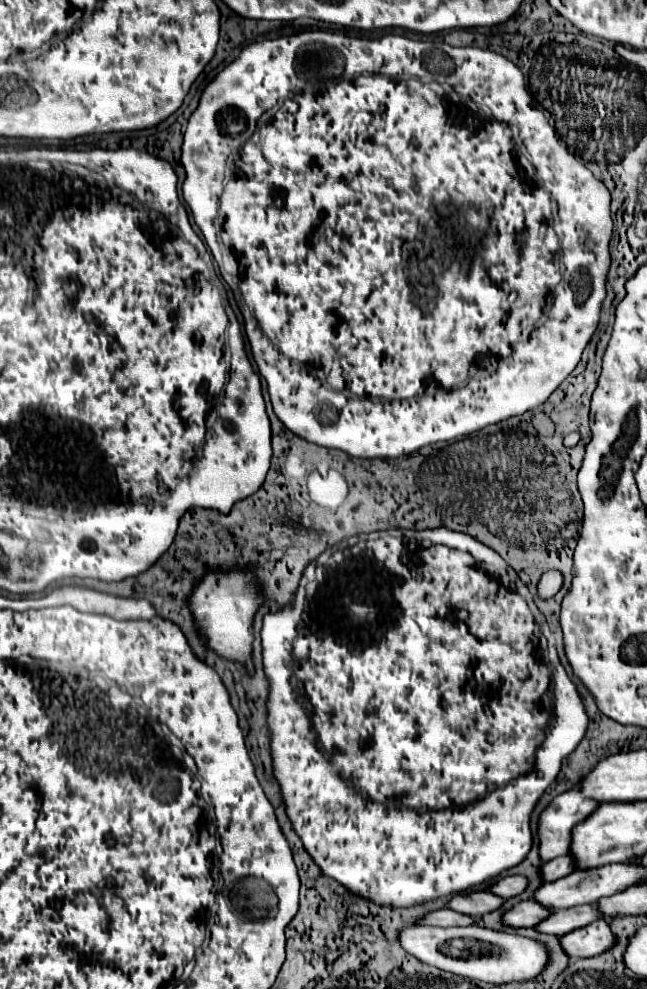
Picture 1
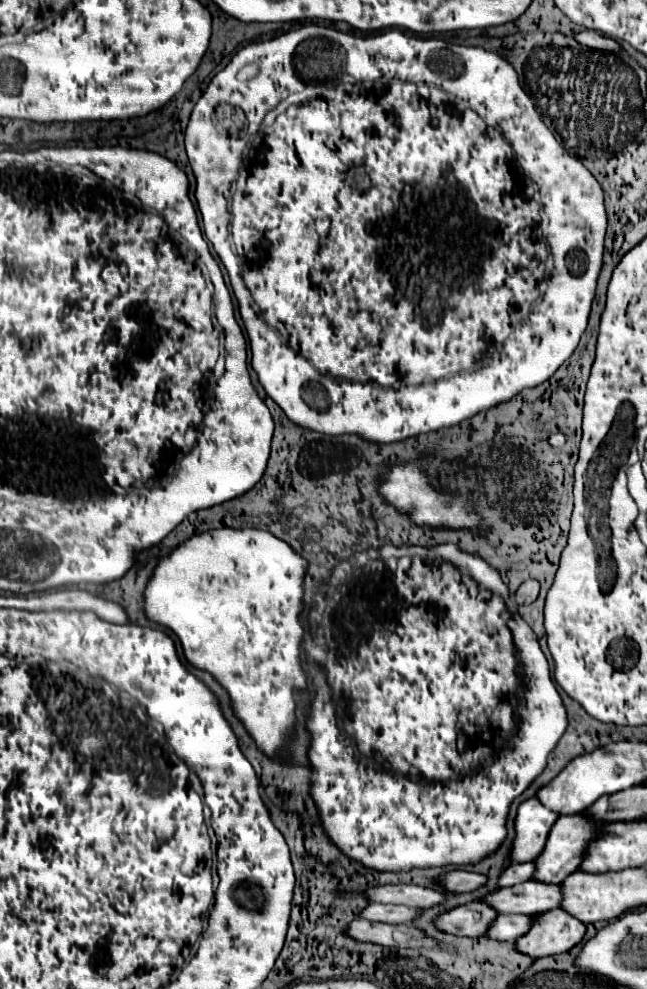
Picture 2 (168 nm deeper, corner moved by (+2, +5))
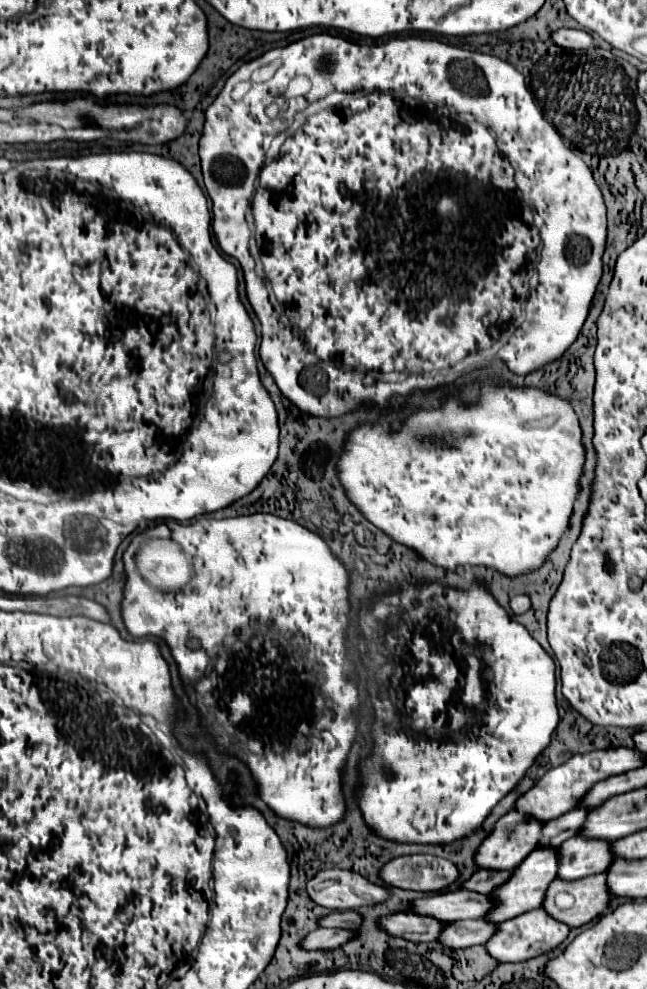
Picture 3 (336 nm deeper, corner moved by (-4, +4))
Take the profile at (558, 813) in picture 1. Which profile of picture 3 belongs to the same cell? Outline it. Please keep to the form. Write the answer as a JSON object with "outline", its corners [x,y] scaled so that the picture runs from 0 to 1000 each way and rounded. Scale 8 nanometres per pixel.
{"outline":[[[790,819],[765,831],[759,843],[743,851],[734,861],[734,874],[750,880],[793,880],[827,859],[833,835],[833,829]]]}

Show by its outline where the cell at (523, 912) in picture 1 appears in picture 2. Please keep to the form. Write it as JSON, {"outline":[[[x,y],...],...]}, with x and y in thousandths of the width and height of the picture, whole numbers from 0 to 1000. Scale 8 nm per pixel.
{"outline":[[[747,911],[713,915],[682,927],[675,927],[675,935],[700,945],[722,945],[722,947],[743,947],[768,929],[768,919]]]}

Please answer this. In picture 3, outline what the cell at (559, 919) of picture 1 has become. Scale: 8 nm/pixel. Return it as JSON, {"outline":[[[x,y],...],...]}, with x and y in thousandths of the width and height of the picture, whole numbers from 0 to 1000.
{"outline":[[[750,930],[691,932],[679,944],[679,954],[703,961],[722,959],[753,952],[753,948],[759,948],[762,942],[765,942],[765,934],[756,934]]]}

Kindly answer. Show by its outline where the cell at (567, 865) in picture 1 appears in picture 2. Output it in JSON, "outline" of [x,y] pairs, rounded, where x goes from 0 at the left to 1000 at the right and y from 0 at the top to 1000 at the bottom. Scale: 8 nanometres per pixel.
{"outline":[[[821,871],[821,873],[793,873],[793,875],[787,875],[787,877],[774,883],[771,895],[774,895],[774,897],[790,897],[790,895],[799,895],[799,893],[808,893],[808,891],[824,889],[824,885],[827,885],[827,875],[824,875],[824,871]]]}

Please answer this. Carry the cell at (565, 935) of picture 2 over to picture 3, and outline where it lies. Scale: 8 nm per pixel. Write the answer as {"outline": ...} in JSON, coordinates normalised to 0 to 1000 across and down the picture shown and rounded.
{"outline":[[[830,918],[830,920],[802,924],[784,932],[771,934],[765,944],[750,952],[750,961],[768,973],[805,973],[805,971],[815,971],[815,969],[824,969],[824,967],[833,967],[839,963],[861,959],[876,948],[876,944],[879,944],[879,936],[858,932],[852,926],[842,924],[839,918]]]}

